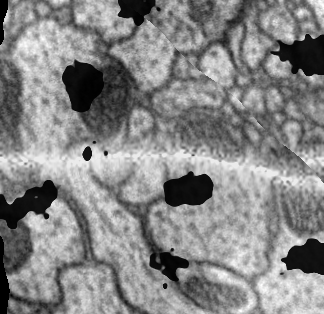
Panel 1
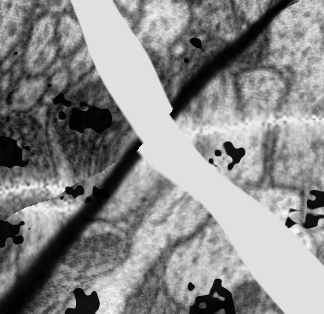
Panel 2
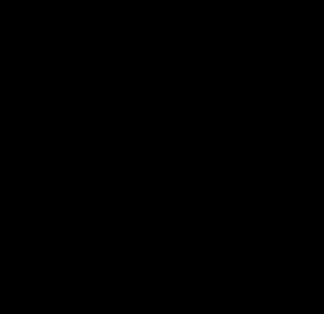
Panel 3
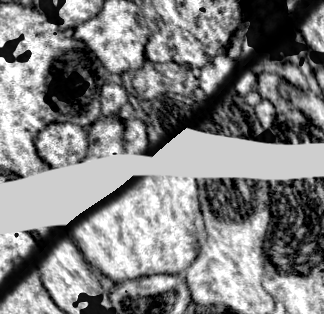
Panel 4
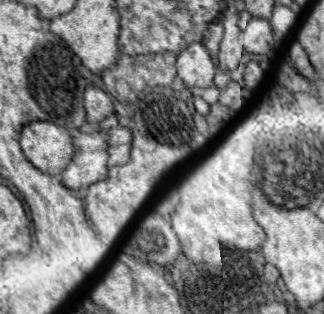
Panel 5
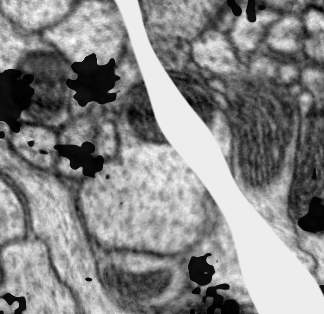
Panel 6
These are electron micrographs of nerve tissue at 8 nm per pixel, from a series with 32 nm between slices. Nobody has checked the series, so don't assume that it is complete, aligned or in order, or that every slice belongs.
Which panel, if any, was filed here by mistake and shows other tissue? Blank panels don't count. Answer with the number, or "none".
none

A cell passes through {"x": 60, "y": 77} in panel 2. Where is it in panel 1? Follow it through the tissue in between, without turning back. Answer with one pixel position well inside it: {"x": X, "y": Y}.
{"x": 274, "y": 100}

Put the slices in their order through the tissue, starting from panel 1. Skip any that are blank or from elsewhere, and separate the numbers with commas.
1, 5, 4, 6, 2

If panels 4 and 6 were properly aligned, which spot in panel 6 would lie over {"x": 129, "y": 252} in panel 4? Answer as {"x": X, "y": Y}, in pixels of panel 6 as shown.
{"x": 123, "y": 222}

